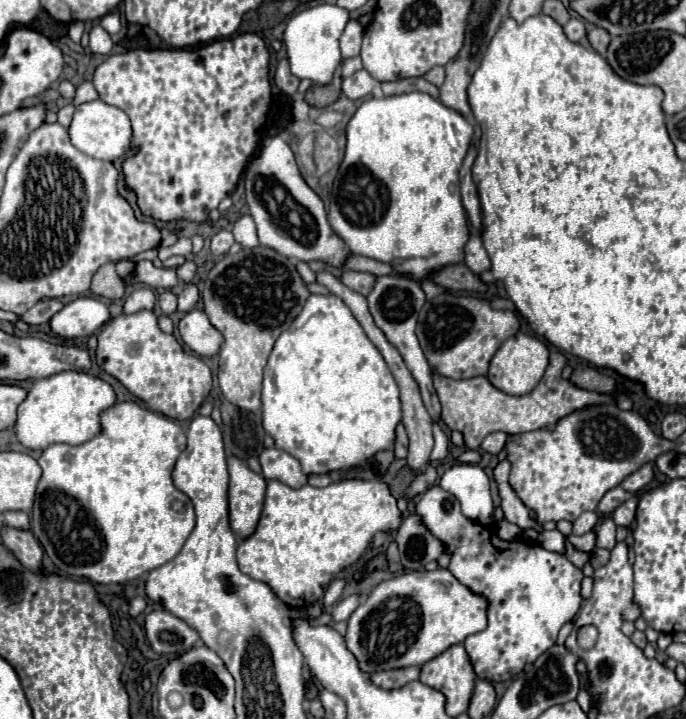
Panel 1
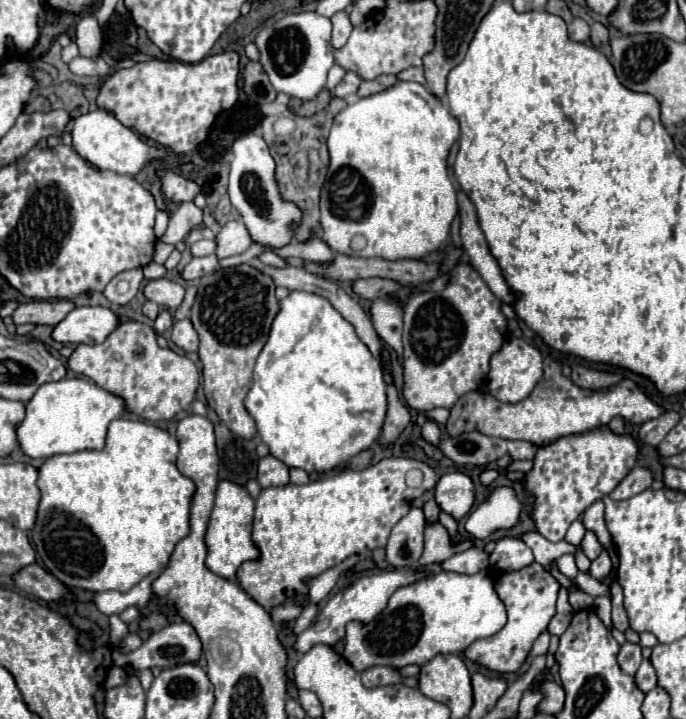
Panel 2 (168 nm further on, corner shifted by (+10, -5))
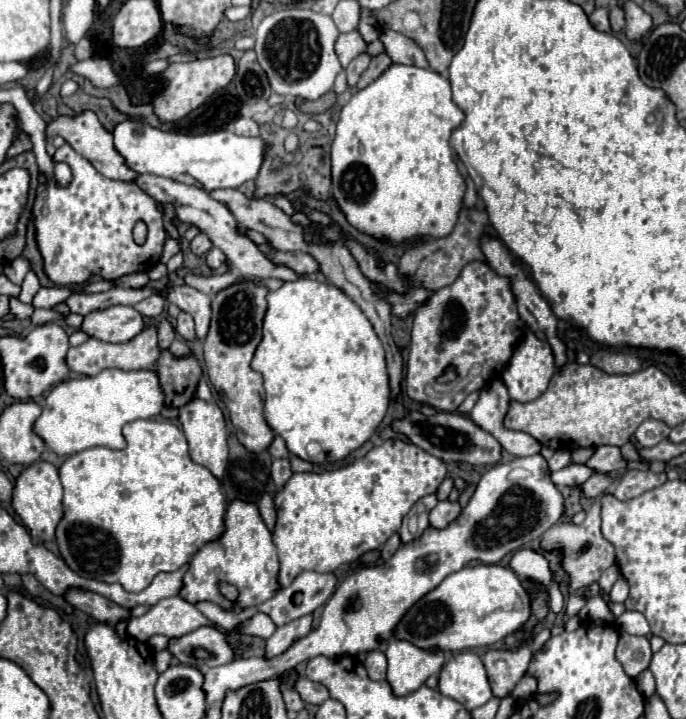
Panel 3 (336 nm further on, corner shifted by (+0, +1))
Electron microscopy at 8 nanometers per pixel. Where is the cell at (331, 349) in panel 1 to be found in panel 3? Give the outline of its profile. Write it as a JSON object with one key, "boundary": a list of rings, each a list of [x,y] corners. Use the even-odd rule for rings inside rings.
{"boundary":[[[298,279],[298,281],[290,281],[284,283],[278,291],[270,291],[268,293],[268,311],[264,317],[264,337],[262,343],[256,349],[256,355],[252,359],[252,369],[262,373],[264,377],[264,417],[268,421],[268,425],[272,427],[272,431],[276,435],[280,435],[286,441],[286,447],[290,451],[290,455],[296,455],[304,461],[310,461],[315,464],[323,464],[326,462],[338,462],[348,457],[352,451],[356,451],[360,445],[364,445],[370,435],[378,429],[378,425],[382,423],[388,405],[390,405],[390,385],[388,385],[388,371],[386,371],[386,355],[384,355],[384,347],[378,339],[378,335],[372,329],[372,323],[368,321],[368,317],[362,313],[362,309],[336,285],[328,285],[328,283],[320,283],[314,279]]]}

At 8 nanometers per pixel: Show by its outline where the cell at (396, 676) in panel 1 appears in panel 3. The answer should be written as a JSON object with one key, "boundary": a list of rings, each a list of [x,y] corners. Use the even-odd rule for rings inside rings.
{"boundary":[[[376,649],[376,651],[370,651],[366,655],[366,661],[364,661],[364,667],[368,671],[368,677],[374,679],[374,681],[382,681],[386,679],[386,655],[382,649]]]}

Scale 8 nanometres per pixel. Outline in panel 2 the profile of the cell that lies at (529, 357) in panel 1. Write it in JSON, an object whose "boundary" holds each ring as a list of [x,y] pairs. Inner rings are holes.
{"boundary":[[[510,339],[502,345],[498,353],[490,359],[490,373],[488,373],[488,393],[502,403],[518,403],[526,399],[536,383],[542,377],[542,355],[536,347],[526,343],[524,339]]]}

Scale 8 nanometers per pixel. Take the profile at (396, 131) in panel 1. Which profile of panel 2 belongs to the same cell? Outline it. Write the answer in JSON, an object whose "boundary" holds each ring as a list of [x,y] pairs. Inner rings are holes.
{"boundary":[[[398,81],[380,93],[344,107],[330,127],[330,167],[320,195],[322,239],[328,247],[350,257],[382,257],[388,261],[422,259],[436,251],[448,239],[450,223],[458,213],[456,187],[446,167],[448,151],[458,137],[458,121],[454,121],[446,103],[414,81]],[[358,235],[364,239],[362,249],[352,245]]]}

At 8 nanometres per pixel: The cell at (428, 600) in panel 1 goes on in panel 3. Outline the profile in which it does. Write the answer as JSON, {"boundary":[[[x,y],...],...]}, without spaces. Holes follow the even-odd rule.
{"boundary":[[[474,565],[464,567],[452,575],[448,575],[436,589],[426,593],[418,603],[414,603],[404,617],[394,627],[394,639],[410,641],[414,647],[420,647],[424,651],[462,651],[462,649],[474,649],[482,645],[492,645],[506,635],[520,629],[520,625],[530,615],[530,599],[524,587],[520,585],[520,579],[502,565]]]}

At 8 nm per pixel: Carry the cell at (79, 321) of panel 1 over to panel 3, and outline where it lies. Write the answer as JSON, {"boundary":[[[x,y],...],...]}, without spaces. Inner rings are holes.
{"boundary":[[[112,305],[84,315],[80,331],[108,343],[124,343],[144,329],[142,315],[128,305]]]}

